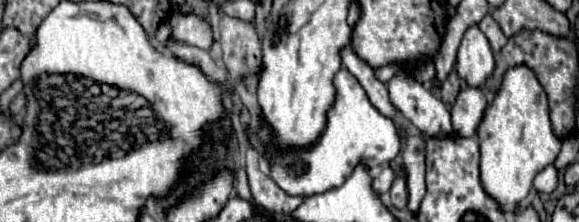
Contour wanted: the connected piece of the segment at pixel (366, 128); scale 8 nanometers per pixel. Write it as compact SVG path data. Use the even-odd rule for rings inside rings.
M341 67L335 75L335 87L337 99L327 115L327 129L323 131L321 139L309 149L279 153L269 161L273 181L289 195L311 197L333 187L341 187L341 183L345 183L357 163L375 167L393 161L401 151L402 144L395 123L389 117L383 117L369 103L363 87L345 67Z

